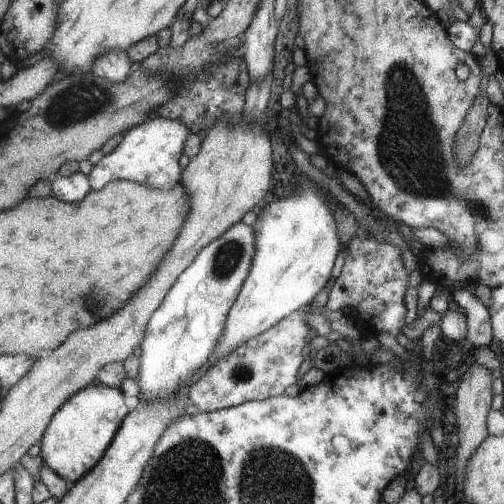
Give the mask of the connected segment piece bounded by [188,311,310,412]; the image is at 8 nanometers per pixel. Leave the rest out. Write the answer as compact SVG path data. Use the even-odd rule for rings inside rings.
M296 311L286 316L262 334L242 342L226 358L218 358L208 368L208 372L204 372L200 380L190 386L188 400L200 411L209 412L238 406L249 401L262 401L276 397L282 395L282 392L293 384L298 387L310 384L300 380L298 370L304 358L302 348L306 346L308 332L310 326L302 312Z

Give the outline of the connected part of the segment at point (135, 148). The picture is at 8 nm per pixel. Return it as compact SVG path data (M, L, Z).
M152 116L145 122L136 125L124 136L121 146L118 146L112 154L105 154L104 157L93 166L90 174L92 186L96 190L106 188L114 180L127 179L145 186L170 190L180 180L180 156L182 156L182 144L191 130L186 123L180 120Z

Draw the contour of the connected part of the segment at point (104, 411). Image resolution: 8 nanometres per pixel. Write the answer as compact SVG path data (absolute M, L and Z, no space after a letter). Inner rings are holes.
M103 383L86 386L78 394L74 394L54 416L41 445L44 462L60 476L78 483L106 457L128 414L130 408L120 386L107 386Z

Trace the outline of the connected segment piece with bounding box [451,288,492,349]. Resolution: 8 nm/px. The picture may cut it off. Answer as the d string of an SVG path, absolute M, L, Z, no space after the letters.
M465 288L452 289L452 302L466 311L468 331L466 339L472 348L488 347L492 343L490 312L483 301Z

